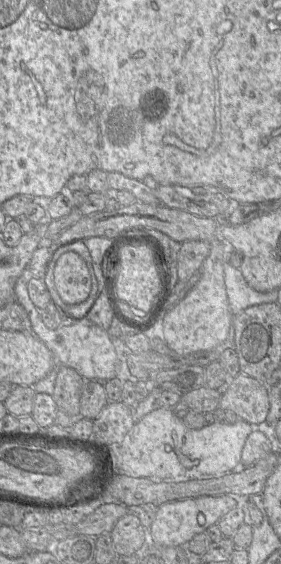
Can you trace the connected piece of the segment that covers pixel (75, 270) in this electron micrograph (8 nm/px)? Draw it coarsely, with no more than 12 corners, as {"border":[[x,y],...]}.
{"border":[[63,253],[54,267],[54,285],[67,305],[91,292],[86,261]]}

